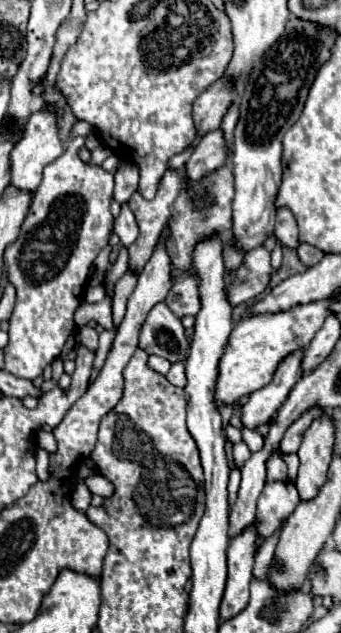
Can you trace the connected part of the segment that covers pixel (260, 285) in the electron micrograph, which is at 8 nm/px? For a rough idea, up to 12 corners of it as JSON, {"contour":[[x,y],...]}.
{"contour":[[270,251],[244,253],[230,271],[226,297],[232,307],[258,297],[270,283]]}

